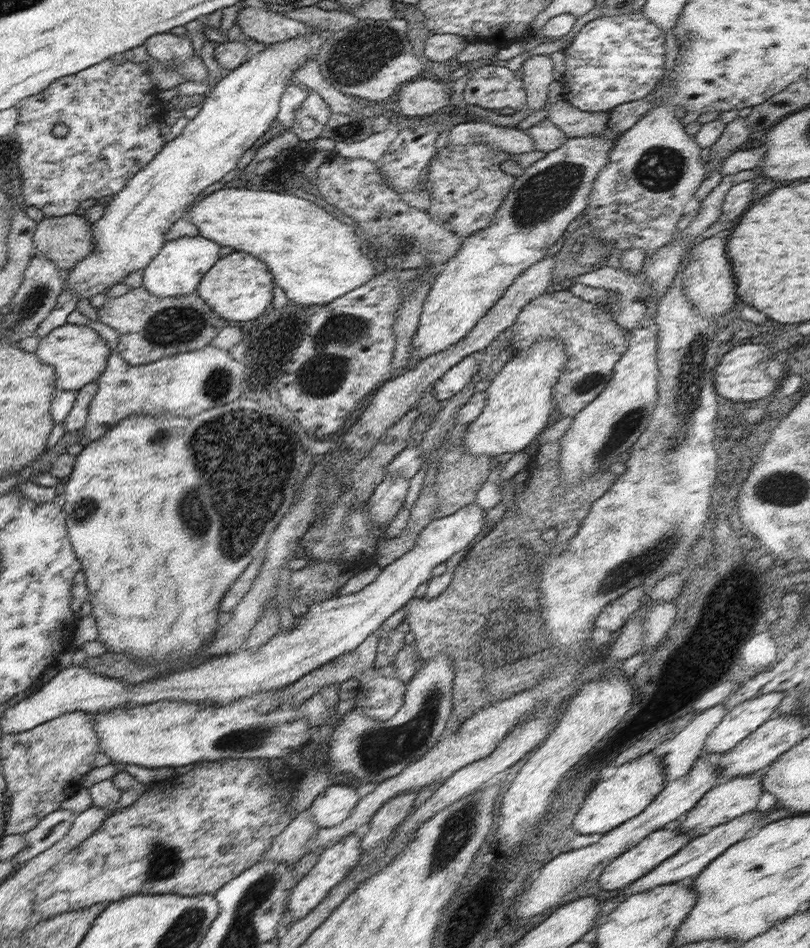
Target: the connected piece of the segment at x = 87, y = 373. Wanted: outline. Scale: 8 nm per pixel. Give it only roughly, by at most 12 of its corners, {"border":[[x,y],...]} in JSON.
{"border":[[65,323],[35,354],[57,388],[77,392],[106,371],[111,350],[90,326]]}

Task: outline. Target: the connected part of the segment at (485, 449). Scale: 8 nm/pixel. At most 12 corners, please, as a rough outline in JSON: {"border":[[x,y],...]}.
{"border":[[556,336],[516,351],[465,427],[464,452],[523,451],[566,360]]}

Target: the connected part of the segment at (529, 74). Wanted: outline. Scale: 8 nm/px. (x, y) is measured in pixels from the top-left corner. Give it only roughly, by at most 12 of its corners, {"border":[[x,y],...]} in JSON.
{"border":[[549,55],[524,61],[527,106],[540,110],[555,80]]}

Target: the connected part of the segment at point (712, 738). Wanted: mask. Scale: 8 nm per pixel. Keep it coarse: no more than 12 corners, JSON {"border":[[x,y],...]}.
{"border":[[783,689],[729,710],[710,733],[704,754],[732,750],[770,718]]}

